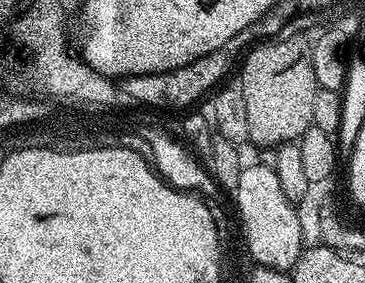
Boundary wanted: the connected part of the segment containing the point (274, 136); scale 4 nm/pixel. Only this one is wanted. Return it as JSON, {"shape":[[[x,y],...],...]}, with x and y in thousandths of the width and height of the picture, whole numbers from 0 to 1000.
{"shape":[[[778,138],[718,148],[668,198],[655,318],[677,382],[677,470],[690,516],[756,527],[773,505],[822,491],[825,473],[858,445],[852,396],[874,311],[852,230],[849,155]]]}

